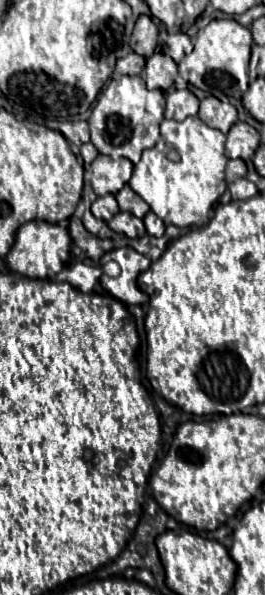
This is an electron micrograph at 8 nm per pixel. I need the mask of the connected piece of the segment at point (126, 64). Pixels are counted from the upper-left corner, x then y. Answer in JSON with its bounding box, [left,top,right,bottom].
[115,52,145,74]

